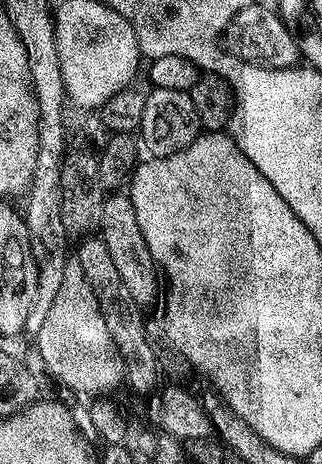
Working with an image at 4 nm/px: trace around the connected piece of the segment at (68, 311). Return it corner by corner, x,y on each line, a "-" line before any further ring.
79,271
66,272
63,287
55,295
55,303
47,315
43,327
36,333
37,349
50,371
81,393
95,393
101,387
117,385
126,380
127,366
119,355
103,323
99,303
87,287
87,279

